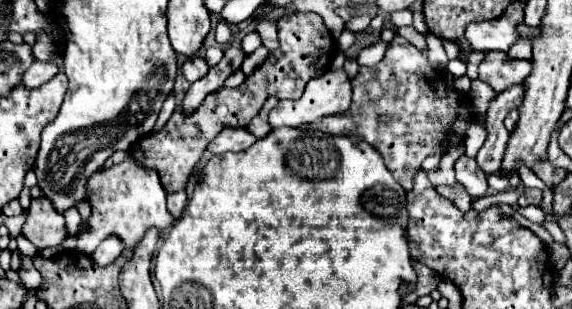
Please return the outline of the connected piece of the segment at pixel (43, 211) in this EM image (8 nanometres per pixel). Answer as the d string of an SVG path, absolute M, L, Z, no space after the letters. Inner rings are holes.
M44 195L32 199L22 233L40 249L60 247L68 237L64 217L52 207L52 201Z

